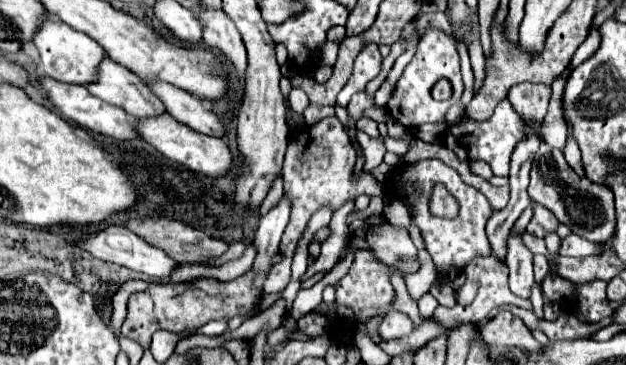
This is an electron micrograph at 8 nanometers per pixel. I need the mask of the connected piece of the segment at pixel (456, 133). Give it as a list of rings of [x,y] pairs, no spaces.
[[[501,101],[495,108],[492,117],[487,121],[469,121],[463,117],[459,123],[449,125],[447,135],[445,135],[445,145],[449,149],[453,149],[461,161],[471,163],[471,161],[483,159],[491,165],[493,175],[507,177],[509,175],[509,157],[511,157],[517,141],[523,137],[523,127],[525,125],[523,125],[521,117],[517,117],[517,113],[509,105],[509,101]]]

